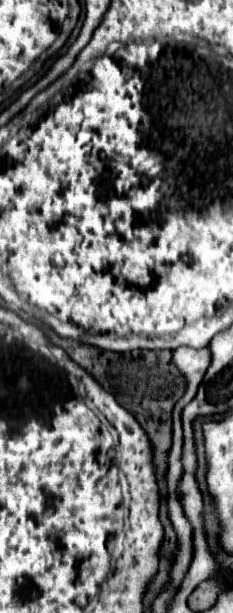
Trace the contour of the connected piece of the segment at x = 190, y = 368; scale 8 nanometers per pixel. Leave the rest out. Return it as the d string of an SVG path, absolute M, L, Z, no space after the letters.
M179 347L177 351L173 351L173 361L175 361L175 367L183 373L187 381L187 393L189 393L199 387L201 377L209 367L209 349Z

